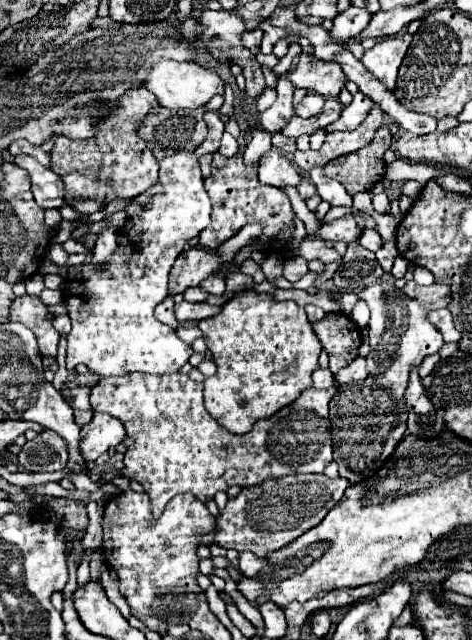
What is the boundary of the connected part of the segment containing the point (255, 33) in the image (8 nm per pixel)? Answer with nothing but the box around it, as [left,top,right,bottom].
[242,27,262,55]

